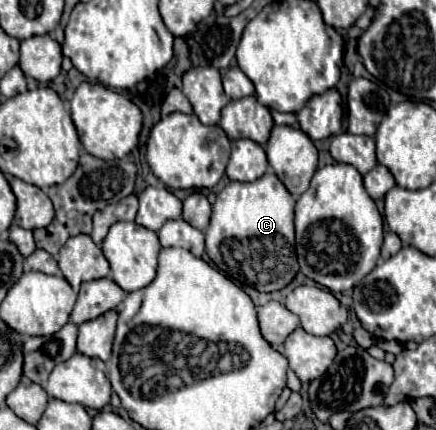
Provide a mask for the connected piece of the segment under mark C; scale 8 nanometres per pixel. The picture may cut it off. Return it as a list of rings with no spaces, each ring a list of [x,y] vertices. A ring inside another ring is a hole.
[[[266,172],[260,180],[248,184],[230,182],[218,192],[212,206],[212,218],[206,230],[206,254],[218,266],[218,270],[222,270],[234,282],[250,284],[258,292],[282,290],[296,278],[300,270],[294,252],[294,204],[294,198],[284,184],[280,184],[274,172]]]

